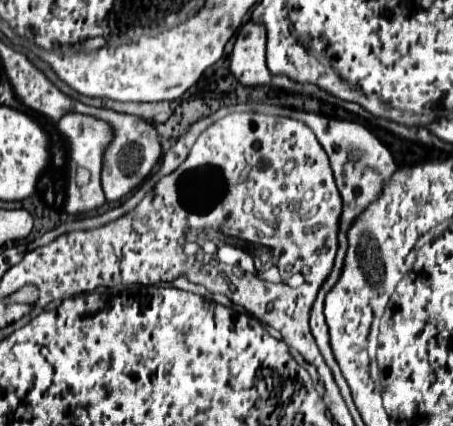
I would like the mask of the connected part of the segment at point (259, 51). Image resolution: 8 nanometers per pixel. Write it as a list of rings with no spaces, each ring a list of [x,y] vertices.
[[[247,21],[239,33],[231,55],[231,73],[245,87],[269,85],[287,89],[287,77],[273,77],[265,65],[265,27]]]

